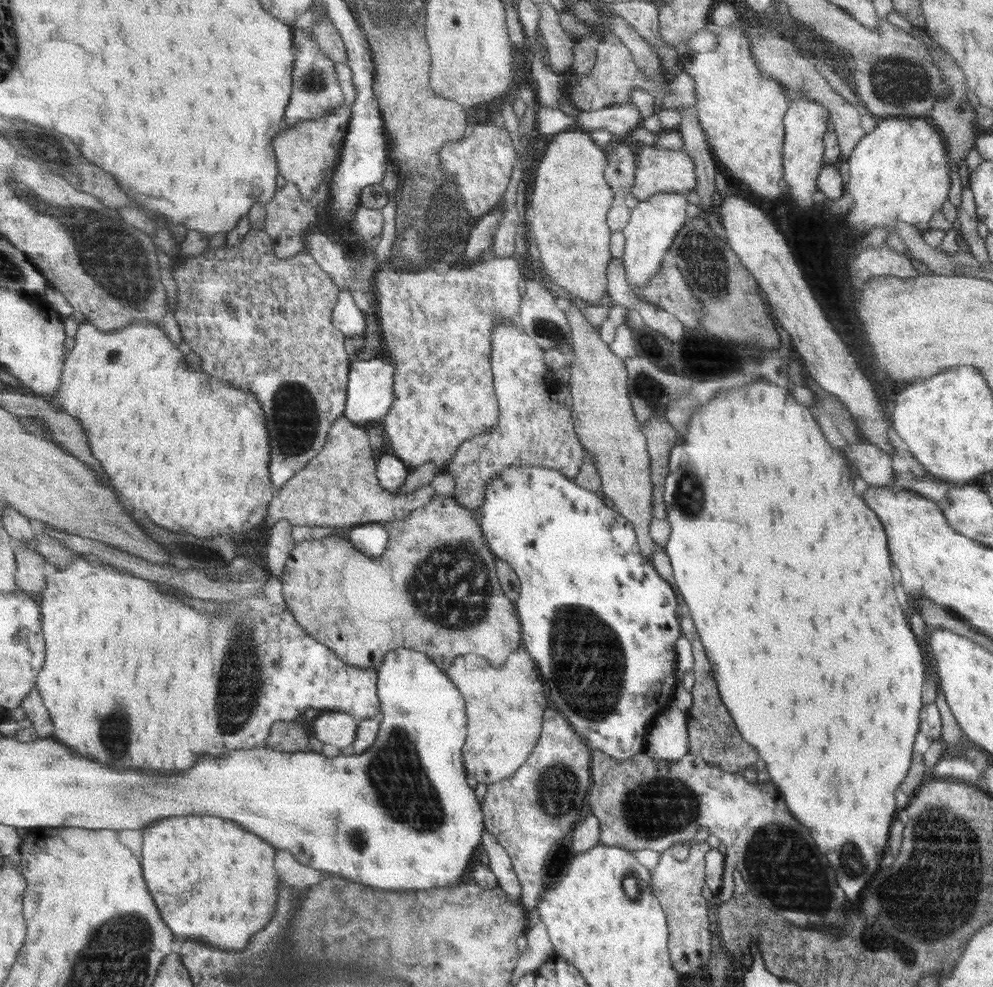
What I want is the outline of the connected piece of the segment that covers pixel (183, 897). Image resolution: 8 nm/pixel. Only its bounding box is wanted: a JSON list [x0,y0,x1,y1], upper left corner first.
[142,815,279,951]

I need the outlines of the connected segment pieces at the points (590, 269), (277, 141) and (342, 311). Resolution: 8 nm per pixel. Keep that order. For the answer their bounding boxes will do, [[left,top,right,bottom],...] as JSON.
[[531,130,614,304],[274,106,352,199],[334,289,367,337]]

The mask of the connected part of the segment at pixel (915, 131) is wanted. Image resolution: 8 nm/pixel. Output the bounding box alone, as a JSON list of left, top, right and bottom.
[842,118,949,238]

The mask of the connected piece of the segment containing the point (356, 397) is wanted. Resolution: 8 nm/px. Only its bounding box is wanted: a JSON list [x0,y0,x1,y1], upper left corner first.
[344,355,397,428]

